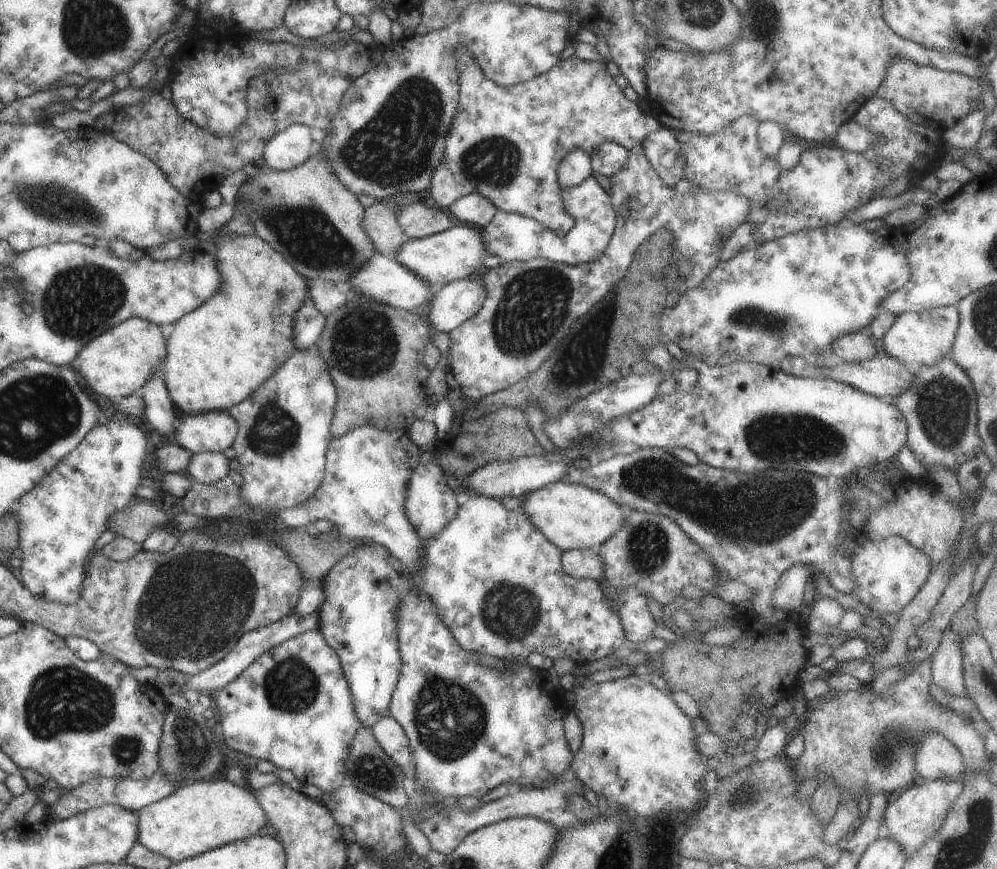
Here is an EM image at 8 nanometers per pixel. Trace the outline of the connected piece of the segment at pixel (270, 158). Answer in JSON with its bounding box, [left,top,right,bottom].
[259,124,315,171]

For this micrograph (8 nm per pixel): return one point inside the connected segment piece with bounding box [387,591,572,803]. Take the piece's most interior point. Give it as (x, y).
(514, 735)

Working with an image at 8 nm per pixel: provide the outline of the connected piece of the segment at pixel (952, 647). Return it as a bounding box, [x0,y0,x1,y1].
[930,628,965,696]

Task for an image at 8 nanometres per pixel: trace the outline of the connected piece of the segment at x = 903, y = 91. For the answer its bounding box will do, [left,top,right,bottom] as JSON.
[875,56,981,132]

